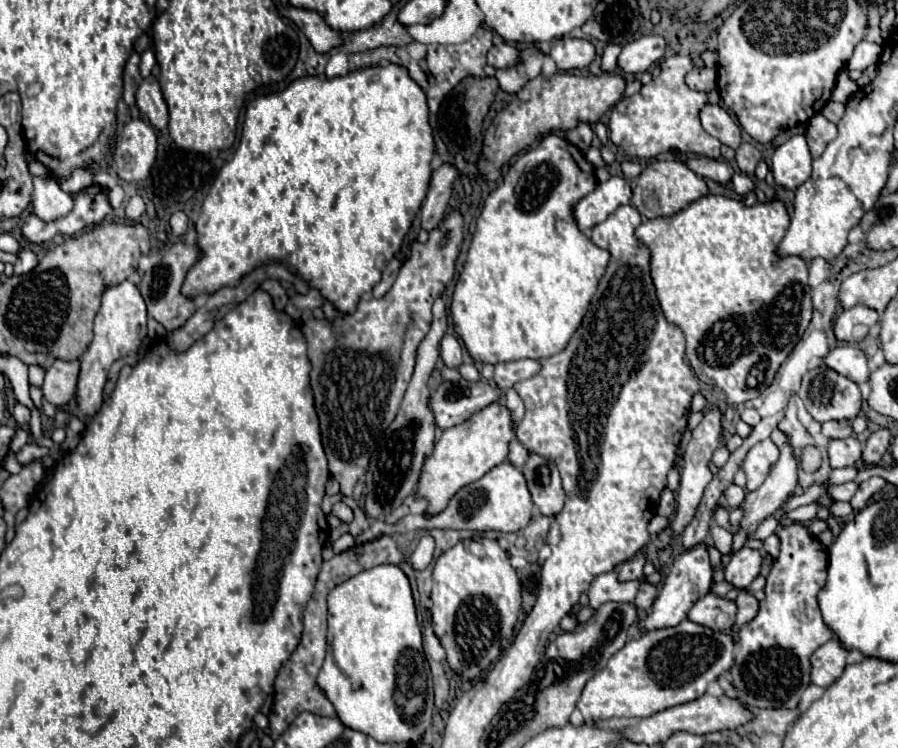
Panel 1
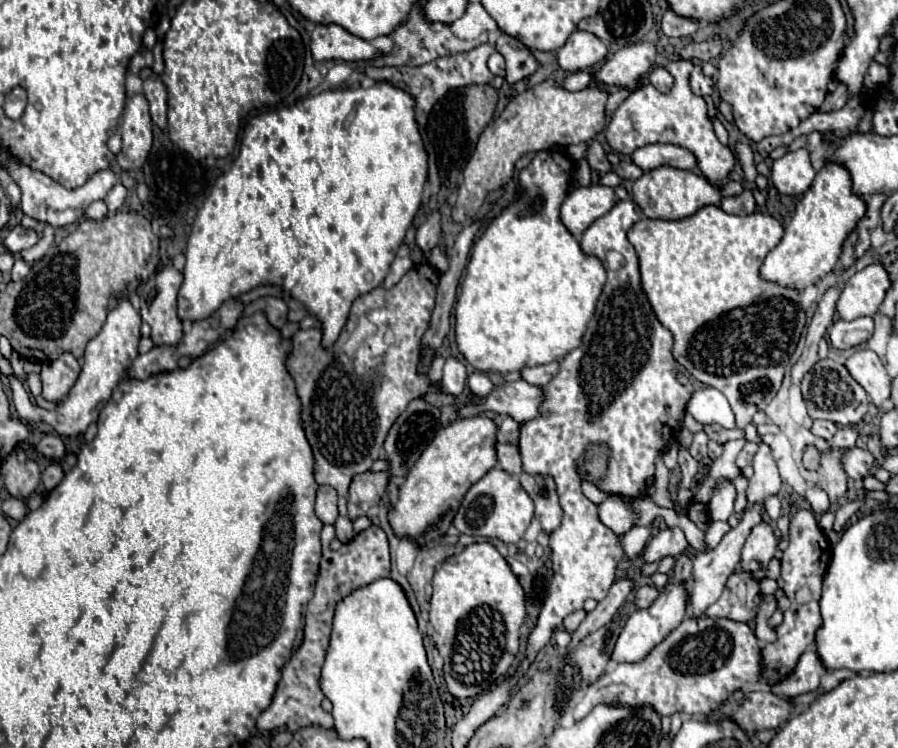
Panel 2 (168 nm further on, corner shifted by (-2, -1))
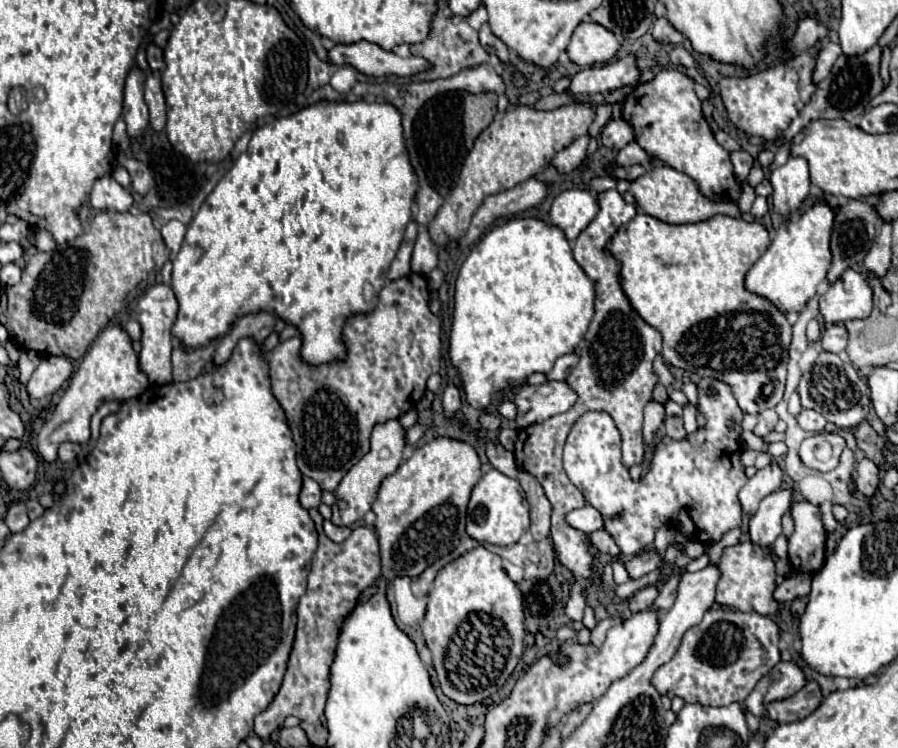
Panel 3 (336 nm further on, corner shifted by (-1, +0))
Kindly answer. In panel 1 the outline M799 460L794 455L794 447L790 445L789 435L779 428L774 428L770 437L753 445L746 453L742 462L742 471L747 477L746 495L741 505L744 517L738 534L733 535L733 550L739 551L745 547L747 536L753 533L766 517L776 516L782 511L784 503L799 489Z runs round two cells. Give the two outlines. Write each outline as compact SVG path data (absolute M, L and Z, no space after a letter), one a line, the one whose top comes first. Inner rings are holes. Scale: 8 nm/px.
M774 428L770 439L774 441L775 445L778 446L780 456L772 464L772 468L769 469L768 477L765 478L764 483L758 487L758 489L749 491L745 493L745 499L741 505L744 509L744 517L741 522L740 530L738 534L733 535L733 550L734 552L739 551L742 547L745 547L747 541L747 536L753 533L756 528L766 519L766 517L776 516L782 511L784 503L789 499L789 497L796 493L799 489L798 484L798 466L799 460L794 455L794 447L790 445L789 435L785 431L781 431L779 428Z
M770 437L759 441L748 450L741 466L747 477L746 491L758 489L764 483L769 469L779 456L778 446Z

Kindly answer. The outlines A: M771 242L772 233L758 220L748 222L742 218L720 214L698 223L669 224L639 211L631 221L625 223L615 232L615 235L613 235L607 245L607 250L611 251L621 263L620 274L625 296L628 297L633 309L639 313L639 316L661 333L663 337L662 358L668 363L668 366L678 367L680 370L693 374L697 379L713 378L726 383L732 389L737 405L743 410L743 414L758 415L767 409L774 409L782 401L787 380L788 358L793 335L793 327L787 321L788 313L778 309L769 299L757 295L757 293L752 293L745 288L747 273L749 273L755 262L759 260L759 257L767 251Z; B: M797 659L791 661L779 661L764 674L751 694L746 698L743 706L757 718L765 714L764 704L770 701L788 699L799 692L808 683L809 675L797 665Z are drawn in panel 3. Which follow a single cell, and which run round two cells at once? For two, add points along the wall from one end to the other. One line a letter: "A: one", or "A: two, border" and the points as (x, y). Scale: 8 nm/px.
A: one
B: one

